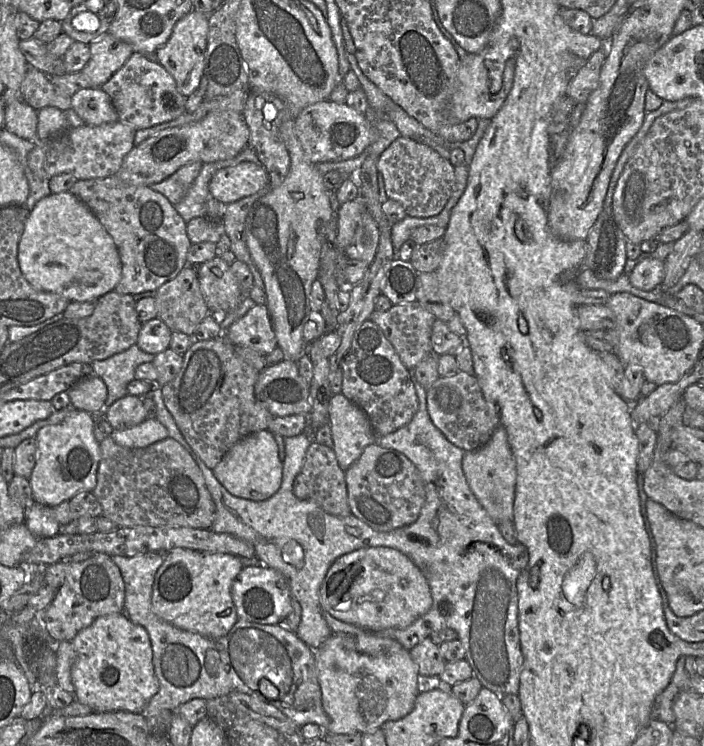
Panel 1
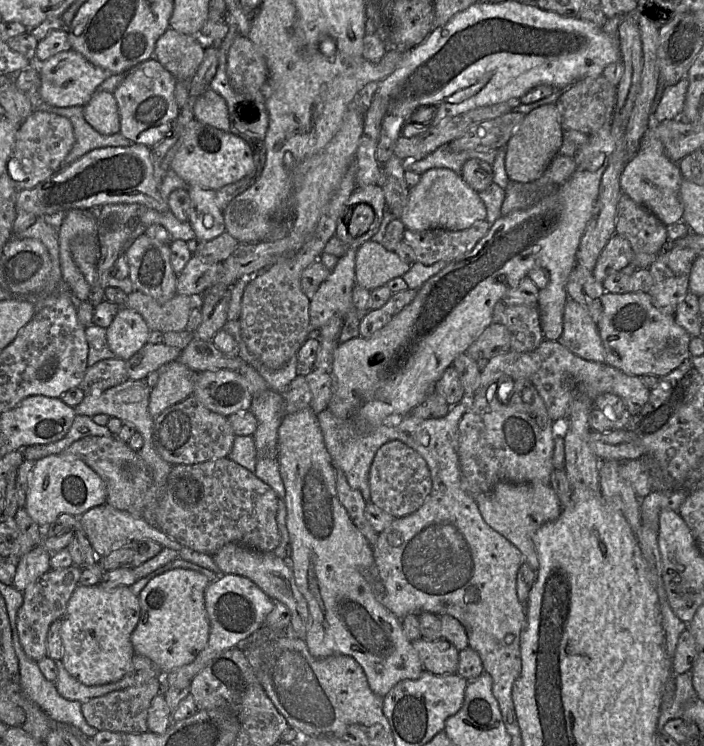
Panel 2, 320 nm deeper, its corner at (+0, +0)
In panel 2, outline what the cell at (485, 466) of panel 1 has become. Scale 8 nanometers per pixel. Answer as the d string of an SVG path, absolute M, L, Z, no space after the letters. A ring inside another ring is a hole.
M502 481L491 490L479 494L475 501L485 522L516 546L524 561L537 572L539 560L533 541L534 534L543 524L556 520L562 510L551 484Z

